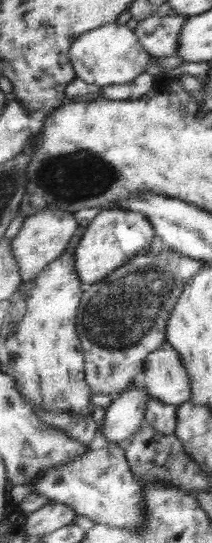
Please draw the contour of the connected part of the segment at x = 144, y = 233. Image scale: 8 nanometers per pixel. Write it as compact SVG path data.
M118 208L100 210L88 224L76 249L71 250L75 256L78 278L84 283L97 283L118 267L124 266L124 263L131 261L136 255L148 253L154 235L152 224L140 212Z

